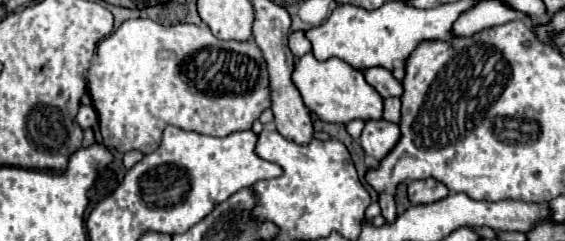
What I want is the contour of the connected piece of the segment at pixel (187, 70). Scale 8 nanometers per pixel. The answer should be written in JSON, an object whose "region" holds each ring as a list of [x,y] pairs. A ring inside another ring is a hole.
{"region":[[[128,19],[104,41],[100,41],[96,61],[90,65],[86,79],[94,109],[98,113],[102,141],[106,147],[122,153],[132,149],[142,153],[156,151],[166,125],[216,137],[244,131],[252,127],[264,109],[272,107],[270,77],[260,47],[252,39],[216,39],[206,25],[160,25],[152,19]]]}

